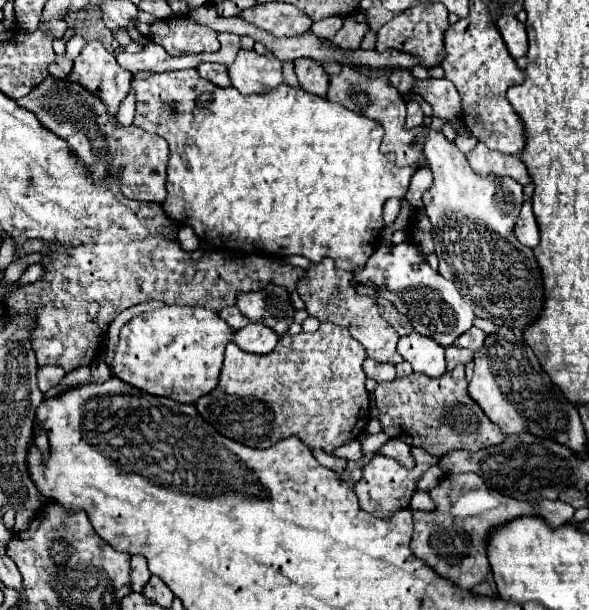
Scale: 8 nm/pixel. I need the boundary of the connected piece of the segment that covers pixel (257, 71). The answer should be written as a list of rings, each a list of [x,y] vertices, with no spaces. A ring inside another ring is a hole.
[[[239,50],[235,62],[229,66],[229,76],[233,86],[241,92],[241,94],[265,94],[275,90],[279,84],[283,84],[283,76],[281,76],[281,62],[275,56],[259,56],[253,50]]]

